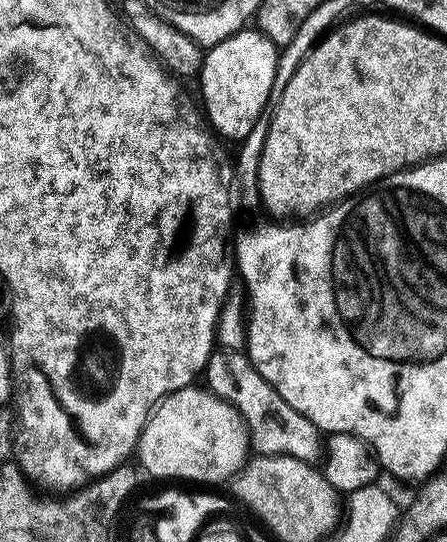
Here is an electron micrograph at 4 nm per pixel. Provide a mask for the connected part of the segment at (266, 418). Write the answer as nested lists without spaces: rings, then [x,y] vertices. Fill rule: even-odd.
[[[215,351],[211,353],[206,361],[204,370],[205,388],[211,393],[215,393],[222,400],[232,403],[234,409],[237,410],[238,416],[242,418],[243,425],[246,426],[246,432],[250,435],[250,444],[253,452],[258,455],[267,457],[295,457],[301,461],[313,462],[314,456],[319,456],[320,441],[318,445],[318,437],[320,431],[308,418],[300,415],[300,411],[296,411],[286,402],[276,390],[270,386],[268,379],[264,379],[264,375],[260,375],[260,371],[256,371],[256,367],[250,362],[249,356],[245,352],[229,352]]]

